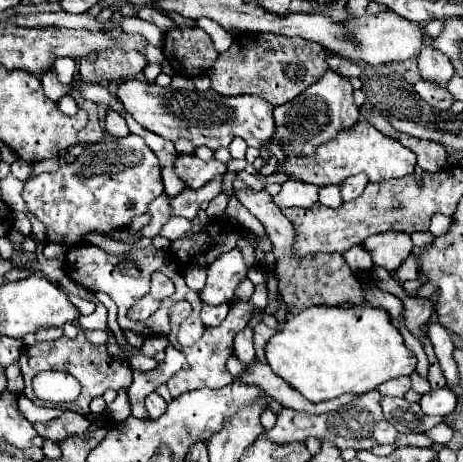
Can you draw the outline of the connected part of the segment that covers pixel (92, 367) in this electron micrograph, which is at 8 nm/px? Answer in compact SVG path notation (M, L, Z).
M80 329L78 337L76 337L74 341L62 337L62 339L58 339L58 341L46 341L46 343L36 343L34 347L24 347L22 357L20 357L20 369L22 369L22 377L24 377L24 391L22 391L22 395L28 397L28 399L34 401L34 403L40 403L40 401L34 397L34 393L32 393L32 377L34 377L36 373L52 369L52 371L66 371L66 373L70 373L72 377L76 377L76 379L80 381L80 385L82 385L82 391L80 391L80 395L78 395L78 399L72 401L72 403L58 405L58 407L62 407L62 409L72 409L72 411L76 411L76 413L80 413L80 415L86 415L86 413L88 413L88 403L90 403L94 397L102 397L102 393L104 393L106 389L116 389L116 391L118 391L118 389L130 387L130 383L132 383L132 369L130 369L128 365L124 365L124 363L116 363L116 361L108 359L106 347L104 347L104 345L96 347L96 345L88 343L82 329Z

